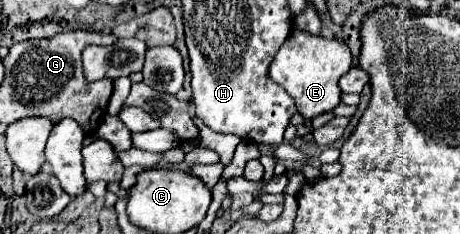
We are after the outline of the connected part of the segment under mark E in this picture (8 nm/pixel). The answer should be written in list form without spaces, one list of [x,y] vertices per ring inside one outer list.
[[[293,29],[271,63],[271,79],[293,97],[297,111],[305,119],[315,119],[341,103],[341,89],[337,83],[339,77],[351,69],[351,63],[351,51],[341,39],[327,41],[321,35],[305,35],[301,29]]]

